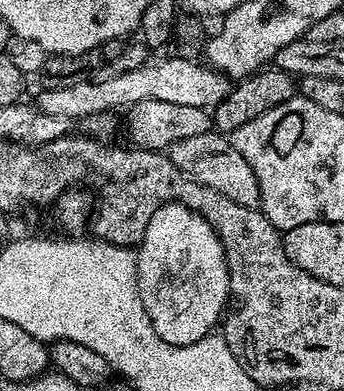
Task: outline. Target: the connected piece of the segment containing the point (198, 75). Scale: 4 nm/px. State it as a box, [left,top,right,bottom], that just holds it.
[36,54,232,121]

